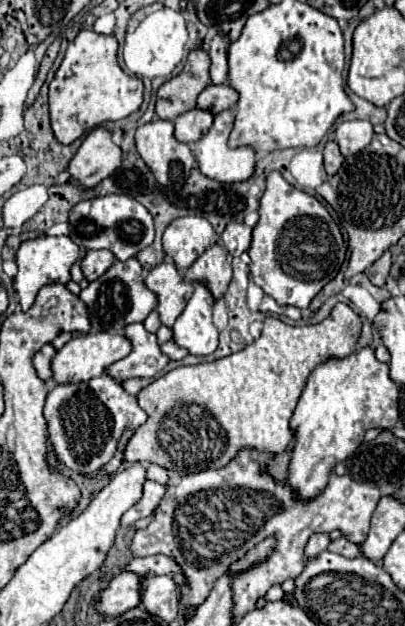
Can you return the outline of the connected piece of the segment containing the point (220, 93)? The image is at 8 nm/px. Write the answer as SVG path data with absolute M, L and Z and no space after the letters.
M207 85L197 99L197 107L207 109L215 115L219 111L235 107L237 99L239 99L239 93L235 93L231 85Z

